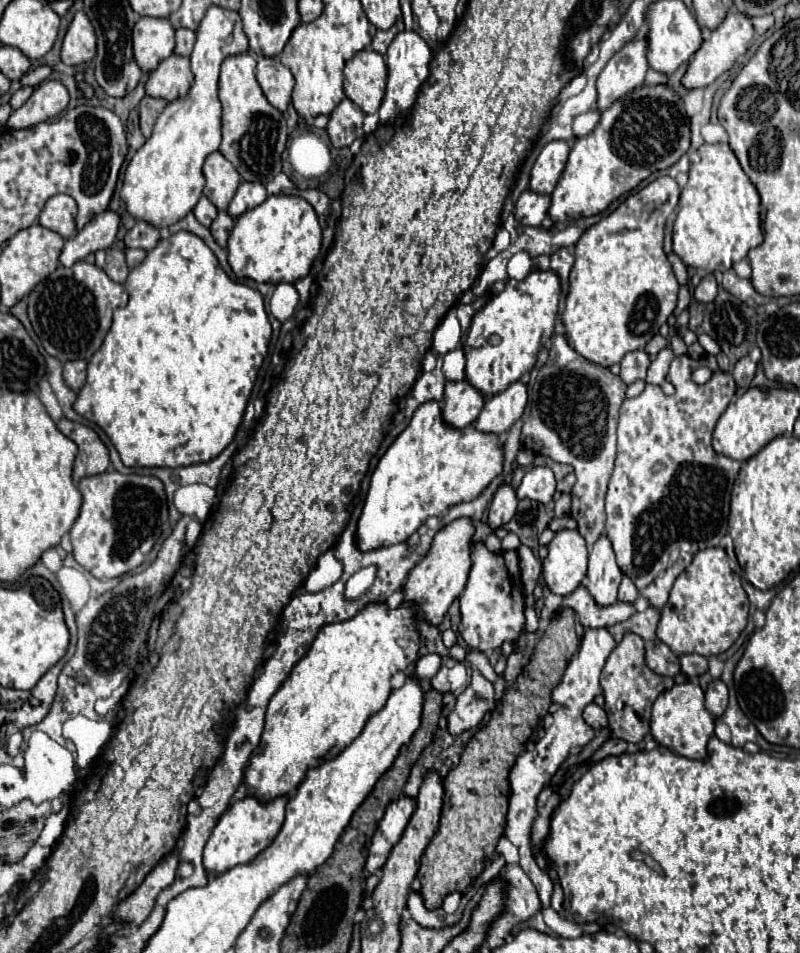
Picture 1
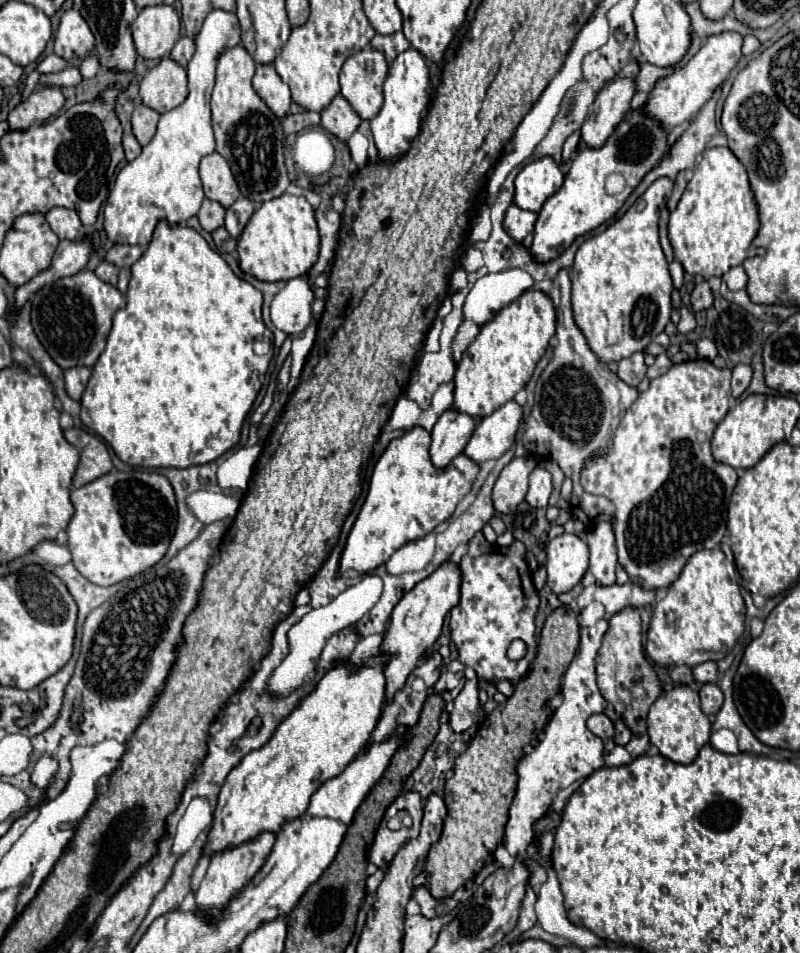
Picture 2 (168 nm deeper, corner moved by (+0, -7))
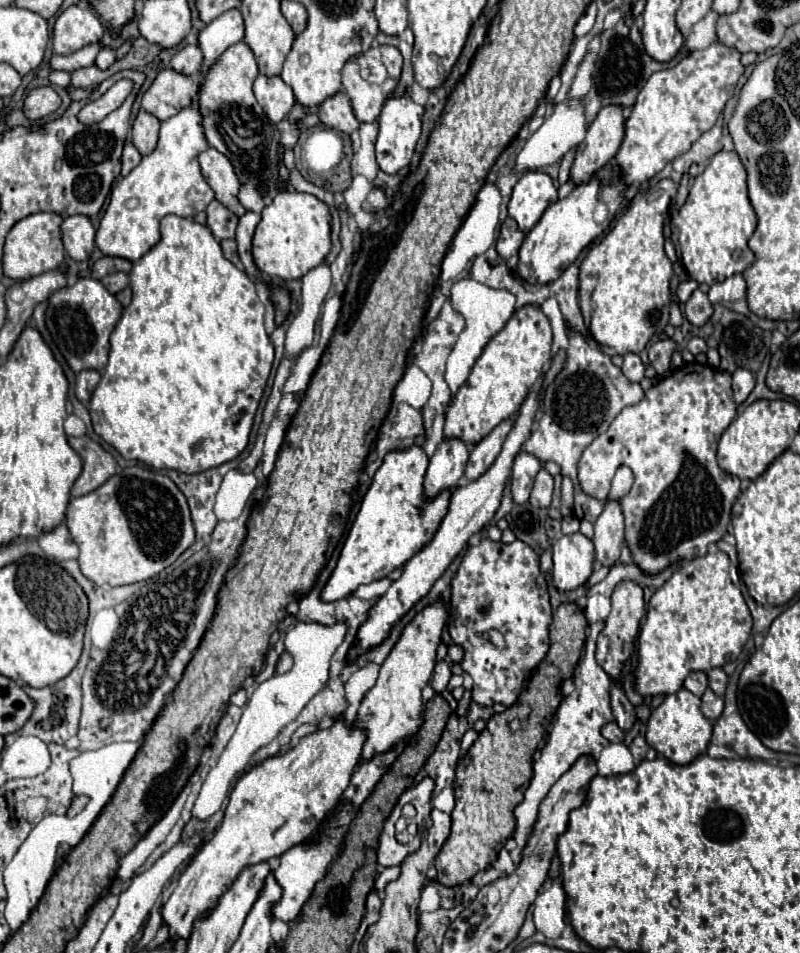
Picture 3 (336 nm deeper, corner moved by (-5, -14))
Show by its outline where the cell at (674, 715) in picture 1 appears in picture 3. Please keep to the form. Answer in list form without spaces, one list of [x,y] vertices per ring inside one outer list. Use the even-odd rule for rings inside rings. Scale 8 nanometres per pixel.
[[[680,688],[674,694],[668,694],[660,706],[656,706],[646,722],[646,742],[662,756],[676,764],[688,764],[696,756],[704,754],[712,736],[712,724],[704,718],[700,710],[700,698]]]

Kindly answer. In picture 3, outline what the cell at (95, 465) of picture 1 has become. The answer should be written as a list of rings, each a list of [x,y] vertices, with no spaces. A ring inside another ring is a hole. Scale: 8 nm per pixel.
[[[88,436],[70,438],[68,442],[70,442],[70,446],[78,452],[78,456],[84,462],[82,474],[78,476],[78,480],[74,482],[74,486],[70,490],[70,494],[74,498],[96,490],[110,476],[116,474],[116,460],[114,460],[114,456],[110,452],[106,452],[98,442],[94,442]]]

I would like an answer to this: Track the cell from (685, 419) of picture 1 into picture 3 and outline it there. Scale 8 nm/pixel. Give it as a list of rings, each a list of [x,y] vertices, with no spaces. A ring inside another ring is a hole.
[[[684,364],[684,366],[680,366],[680,368],[674,370],[670,376],[666,376],[666,378],[660,380],[656,386],[652,386],[652,388],[644,394],[644,398],[642,398],[638,404],[626,406],[626,408],[614,418],[614,422],[610,424],[610,428],[608,428],[604,434],[600,434],[600,436],[584,450],[584,454],[582,454],[580,462],[578,462],[578,480],[580,480],[582,490],[584,490],[588,496],[598,498],[598,500],[604,500],[604,498],[608,496],[612,476],[614,476],[614,472],[616,472],[622,464],[626,464],[626,466],[632,468],[632,472],[634,472],[634,484],[632,484],[632,488],[630,488],[630,494],[626,494],[626,496],[620,500],[620,504],[622,504],[622,512],[624,512],[624,518],[626,518],[626,542],[628,542],[628,546],[630,546],[630,550],[632,550],[632,560],[634,560],[646,574],[658,574],[658,572],[664,570],[668,564],[678,562],[678,560],[682,560],[682,558],[688,558],[688,560],[690,560],[690,558],[694,558],[694,556],[704,556],[708,544],[710,544],[710,542],[718,542],[718,540],[724,536],[724,532],[728,530],[728,524],[730,524],[730,510],[732,510],[732,504],[734,504],[736,496],[740,494],[740,478],[738,478],[738,476],[732,476],[732,474],[728,474],[728,472],[724,472],[724,470],[718,466],[718,462],[716,462],[716,446],[718,446],[718,440],[720,440],[722,432],[728,428],[728,424],[732,422],[732,418],[736,416],[736,404],[734,404],[734,400],[732,400],[730,382],[732,382],[732,378],[730,378],[728,372],[716,372],[714,368],[710,368],[710,366],[706,366],[706,364]]]

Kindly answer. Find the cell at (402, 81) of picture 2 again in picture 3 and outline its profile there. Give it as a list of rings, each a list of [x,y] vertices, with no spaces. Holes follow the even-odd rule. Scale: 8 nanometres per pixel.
[[[406,92],[400,98],[390,98],[384,104],[382,114],[378,118],[380,130],[378,130],[378,140],[376,140],[376,162],[378,162],[380,170],[384,170],[386,174],[396,174],[398,170],[402,170],[404,166],[410,164],[410,158],[414,156],[416,142],[420,138],[422,114],[424,114],[424,108],[418,106],[410,98],[410,92]]]

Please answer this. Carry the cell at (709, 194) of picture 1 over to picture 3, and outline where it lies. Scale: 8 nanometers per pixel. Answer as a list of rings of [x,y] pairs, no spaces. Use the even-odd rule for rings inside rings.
[[[718,152],[706,170],[694,178],[688,200],[672,218],[670,228],[678,262],[700,284],[722,282],[754,262],[748,240],[756,228],[756,214],[748,200],[746,170],[736,152]]]

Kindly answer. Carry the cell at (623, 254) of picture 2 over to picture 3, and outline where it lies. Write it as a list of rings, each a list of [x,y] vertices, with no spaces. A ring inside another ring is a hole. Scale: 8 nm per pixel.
[[[666,178],[666,180],[660,180],[658,186],[650,188],[648,192],[642,192],[642,194],[634,196],[634,200],[632,200],[632,204],[628,206],[626,214],[620,216],[620,220],[618,220],[618,222],[614,224],[614,228],[602,238],[600,244],[596,244],[594,248],[590,248],[590,252],[586,254],[584,262],[580,264],[580,308],[582,308],[584,324],[586,324],[588,332],[590,332],[590,336],[592,336],[600,346],[608,346],[608,348],[618,350],[618,352],[612,352],[612,354],[624,356],[626,352],[642,352],[644,346],[648,344],[648,340],[650,340],[656,332],[662,332],[664,326],[668,324],[668,312],[670,312],[670,280],[672,280],[674,272],[672,272],[672,262],[668,260],[668,256],[666,256],[666,252],[664,252],[664,234],[662,234],[662,226],[664,226],[664,216],[666,216],[666,212],[668,212],[668,208],[670,208],[672,196],[676,196],[676,190],[678,190],[678,186],[676,186],[672,180]]]

